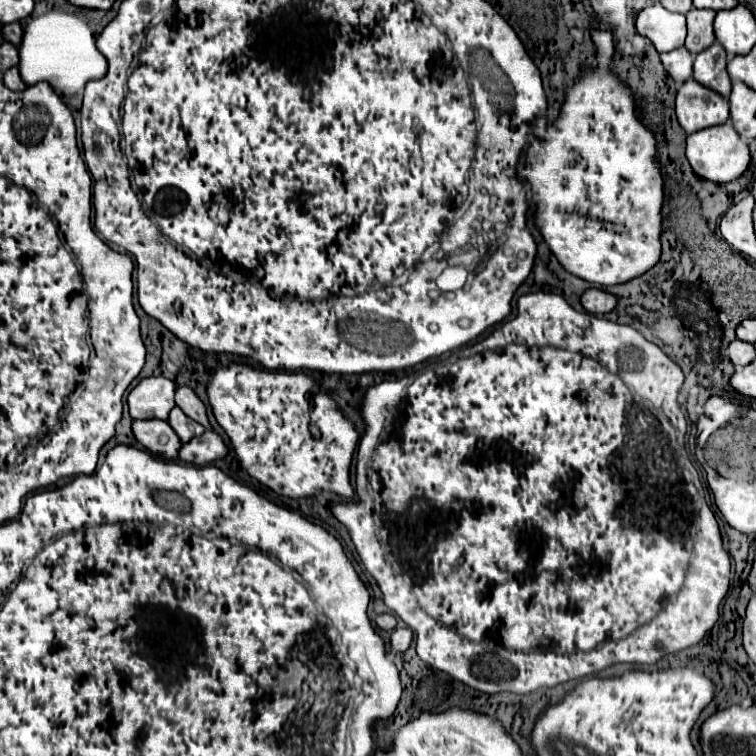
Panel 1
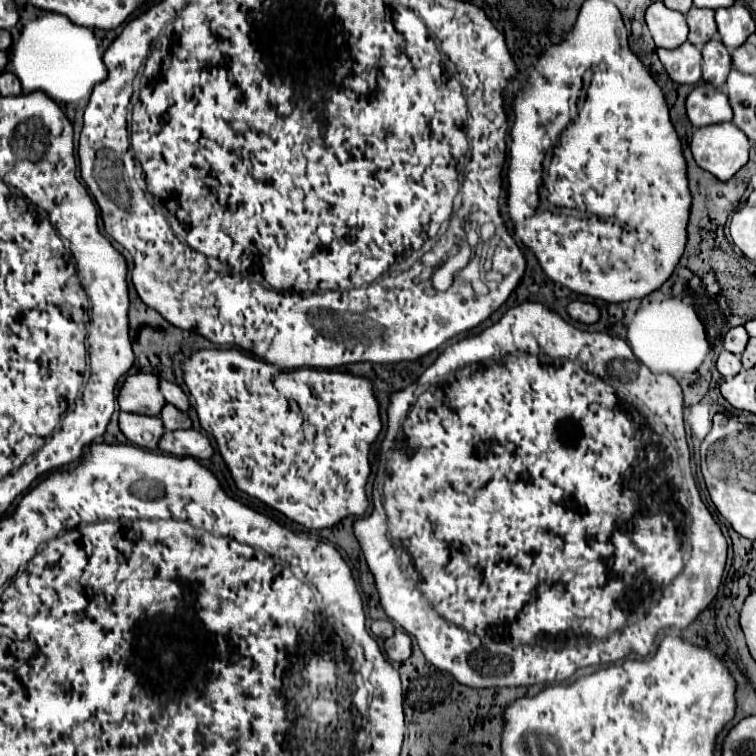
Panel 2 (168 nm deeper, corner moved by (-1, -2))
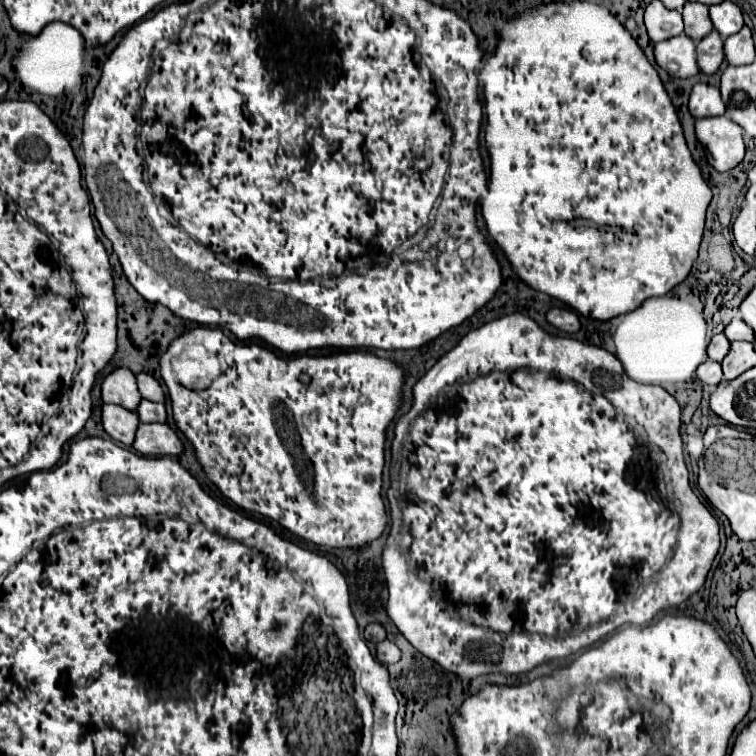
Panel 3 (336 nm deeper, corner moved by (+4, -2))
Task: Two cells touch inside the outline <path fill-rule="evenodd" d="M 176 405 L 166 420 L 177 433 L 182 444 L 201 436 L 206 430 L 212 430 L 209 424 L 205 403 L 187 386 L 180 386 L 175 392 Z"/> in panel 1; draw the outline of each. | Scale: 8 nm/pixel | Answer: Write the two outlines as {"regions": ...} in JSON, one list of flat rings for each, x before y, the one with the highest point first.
{"regions":[[[187,386,178,387,175,392,175,402,176,406,179,406,189,418,201,423,201,426,205,427,206,430,212,430,211,424,209,424,206,405,195,394,194,390]],[[176,405,169,413,169,417,166,421,171,425,175,433,177,433,182,444,187,444,192,438,201,436,201,434,206,431,205,427,201,426,201,423,189,418,189,416]]]}

